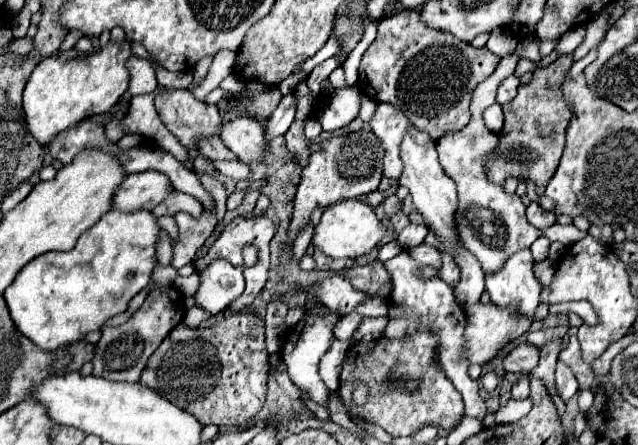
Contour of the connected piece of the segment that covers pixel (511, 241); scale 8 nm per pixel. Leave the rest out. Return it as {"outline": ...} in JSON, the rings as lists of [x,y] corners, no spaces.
{"outline":[[[508,54],[500,60],[496,72],[488,76],[472,94],[472,118],[462,128],[460,132],[446,132],[438,140],[438,154],[440,154],[440,164],[448,172],[448,176],[456,182],[458,186],[458,212],[456,212],[456,226],[460,234],[460,242],[478,258],[482,264],[482,270],[486,274],[498,272],[504,262],[518,250],[530,248],[530,244],[542,236],[540,230],[532,228],[526,220],[526,206],[522,200],[514,194],[506,194],[504,186],[492,184],[486,178],[486,168],[484,162],[488,160],[488,154],[496,148],[498,136],[486,128],[482,122],[482,112],[486,106],[494,104],[496,100],[496,88],[498,84],[510,76],[518,64],[520,56],[518,54]]]}

